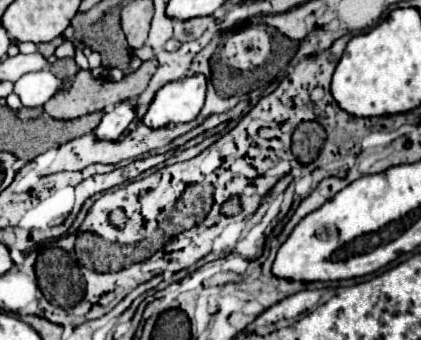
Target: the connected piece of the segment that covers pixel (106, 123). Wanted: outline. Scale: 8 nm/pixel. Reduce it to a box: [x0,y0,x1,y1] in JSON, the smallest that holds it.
[94,105,136,141]

